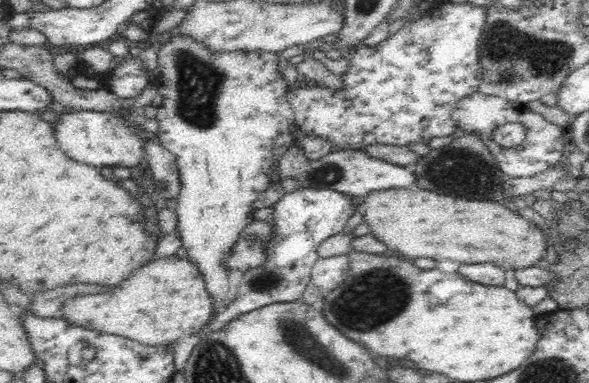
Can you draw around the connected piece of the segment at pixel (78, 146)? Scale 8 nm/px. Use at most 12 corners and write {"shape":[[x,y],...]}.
{"shape":[[105,111],[60,114],[56,142],[99,169],[134,167],[147,143]]}

